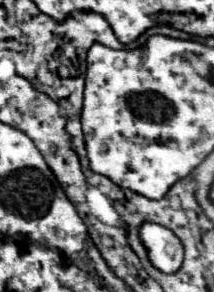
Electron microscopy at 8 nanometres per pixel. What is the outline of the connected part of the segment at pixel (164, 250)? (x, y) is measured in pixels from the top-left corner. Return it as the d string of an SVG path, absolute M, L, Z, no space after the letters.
M143 223L139 227L139 239L147 249L153 267L163 273L175 273L181 267L183 245L171 229L159 223Z

